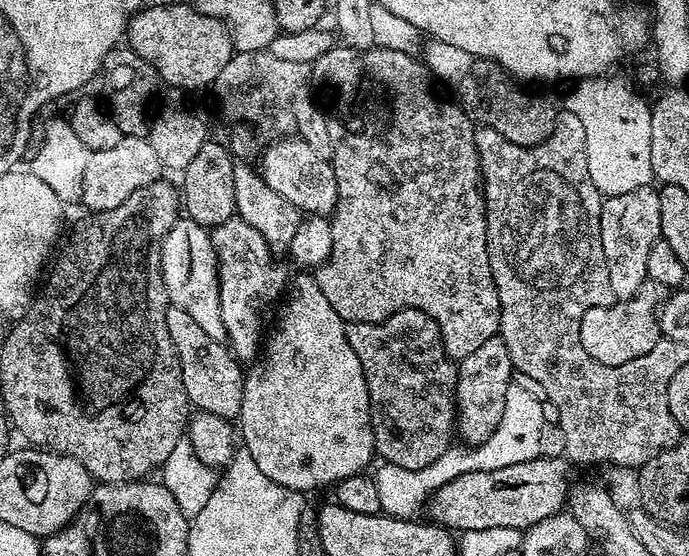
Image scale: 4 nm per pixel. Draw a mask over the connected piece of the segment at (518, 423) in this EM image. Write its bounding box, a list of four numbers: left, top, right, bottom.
[378,382,546,518]

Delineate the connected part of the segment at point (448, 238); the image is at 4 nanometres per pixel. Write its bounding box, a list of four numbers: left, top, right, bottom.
[310,46,500,362]

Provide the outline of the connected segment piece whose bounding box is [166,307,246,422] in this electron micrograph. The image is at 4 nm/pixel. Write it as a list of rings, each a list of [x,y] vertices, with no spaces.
[[[169,307],[166,330],[170,330],[170,342],[174,342],[182,374],[182,386],[186,386],[189,405],[200,412],[221,416],[223,420],[235,421],[240,415],[246,375],[241,361],[232,355],[227,343],[206,334],[182,309]]]

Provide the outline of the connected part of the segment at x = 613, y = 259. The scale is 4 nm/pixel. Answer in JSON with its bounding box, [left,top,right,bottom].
[600,186,662,301]

